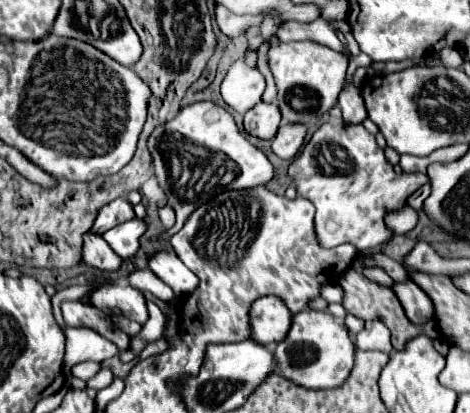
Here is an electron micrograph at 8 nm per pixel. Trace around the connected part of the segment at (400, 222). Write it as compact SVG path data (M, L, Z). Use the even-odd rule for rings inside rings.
M407 205L407 207L399 209L399 211L389 213L389 215L385 217L385 221L387 221L387 225L389 225L395 233L409 233L409 231L417 225L419 213L417 213L413 207Z

